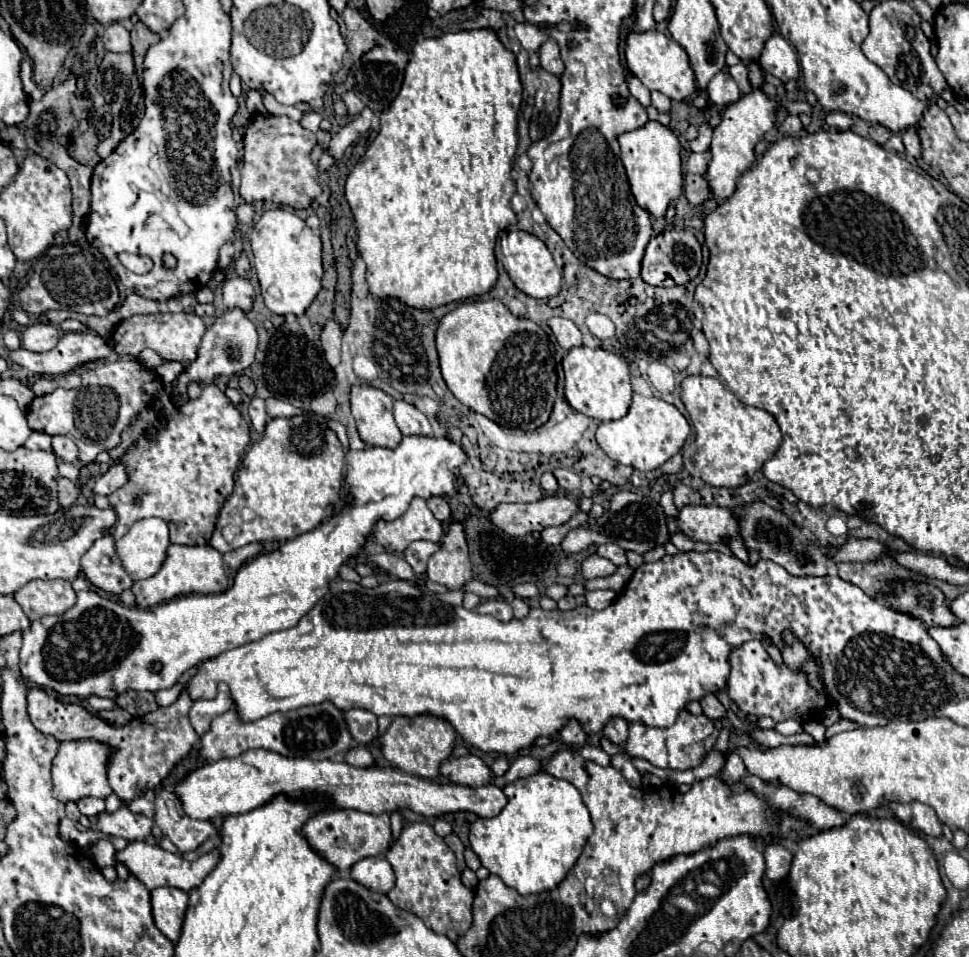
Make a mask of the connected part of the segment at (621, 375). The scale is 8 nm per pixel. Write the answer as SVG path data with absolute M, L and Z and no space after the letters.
M574 347L562 359L562 367L566 375L566 385L564 385L566 399L574 411L584 413L598 421L622 419L628 413L632 401L632 385L630 385L628 363L622 357L602 347L596 349Z

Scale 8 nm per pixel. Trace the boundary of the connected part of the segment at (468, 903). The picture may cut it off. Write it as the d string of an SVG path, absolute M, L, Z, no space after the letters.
M408 823L394 847L386 853L386 861L392 865L396 885L390 889L388 899L418 915L434 933L446 935L450 941L458 941L472 927L472 901L474 891L462 885L456 857L442 837L426 823Z

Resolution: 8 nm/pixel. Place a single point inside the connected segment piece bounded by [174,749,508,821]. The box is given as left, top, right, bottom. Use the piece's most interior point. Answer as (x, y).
(230, 786)

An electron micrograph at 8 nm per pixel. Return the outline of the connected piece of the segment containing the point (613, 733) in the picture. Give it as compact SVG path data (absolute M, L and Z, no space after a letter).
M620 717L612 719L606 727L604 727L604 737L610 739L614 745L624 745L626 739L628 739L628 723Z

